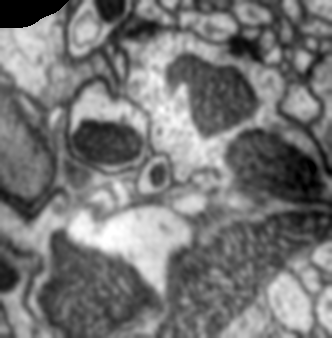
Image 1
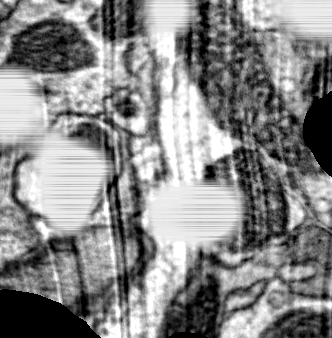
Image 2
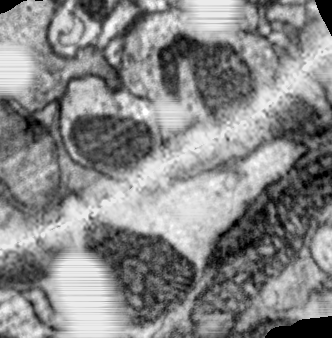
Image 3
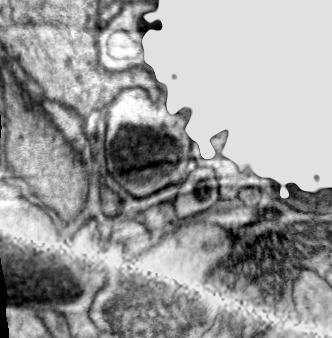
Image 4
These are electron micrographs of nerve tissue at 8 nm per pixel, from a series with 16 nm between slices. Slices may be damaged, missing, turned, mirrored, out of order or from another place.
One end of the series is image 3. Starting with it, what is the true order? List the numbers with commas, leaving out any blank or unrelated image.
3, 2, 1, 4

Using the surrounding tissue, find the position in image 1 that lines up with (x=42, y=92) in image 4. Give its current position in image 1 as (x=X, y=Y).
(x=11, y=83)

